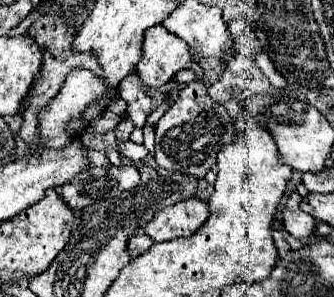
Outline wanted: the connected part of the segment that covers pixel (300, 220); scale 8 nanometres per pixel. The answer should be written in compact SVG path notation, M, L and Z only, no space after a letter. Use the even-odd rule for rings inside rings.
M292 191L288 201L286 201L286 207L284 207L282 215L284 215L286 231L296 239L306 241L308 235L312 235L312 231L316 227L316 219L312 219L312 215L308 215L308 213L300 211L300 207L298 207L300 199L302 197L298 195L298 191Z

